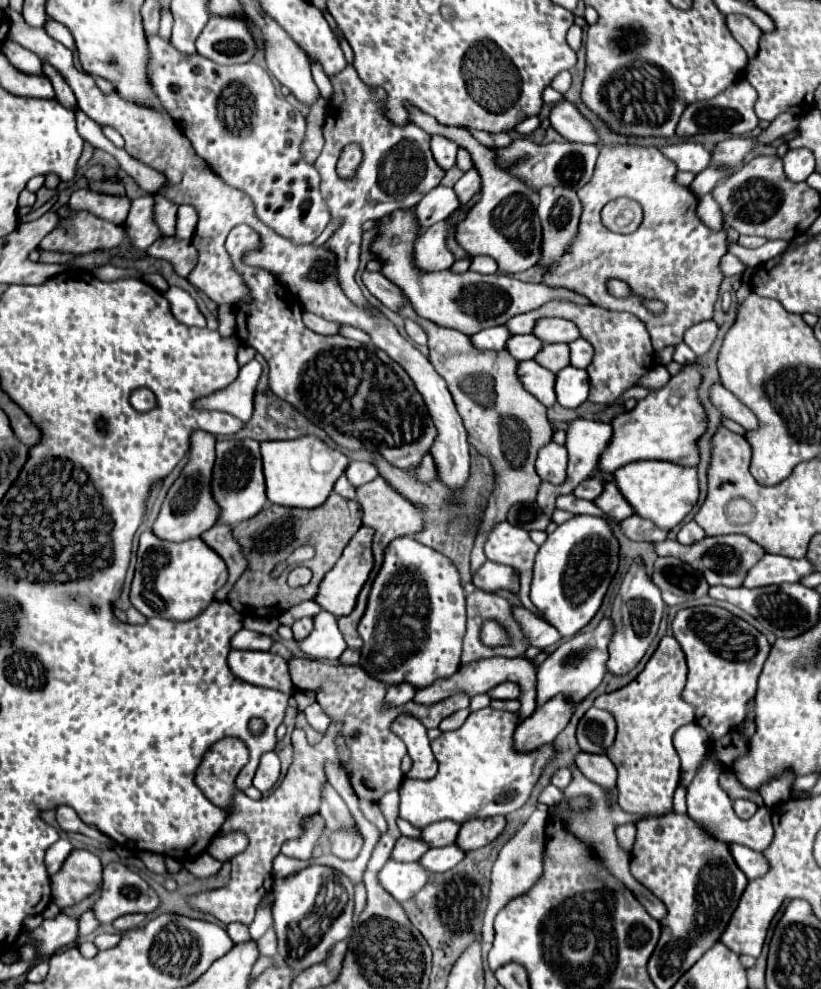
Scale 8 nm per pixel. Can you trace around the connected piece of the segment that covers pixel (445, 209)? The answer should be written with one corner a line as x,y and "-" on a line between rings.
436,186
414,208
416,222
418,222
418,226
422,230
426,230
428,226
434,226
436,222
446,220
458,206
460,206
460,202
458,202
458,198
456,198
456,194
454,194
452,188

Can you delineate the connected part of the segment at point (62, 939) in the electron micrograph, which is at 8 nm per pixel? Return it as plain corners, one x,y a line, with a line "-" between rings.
60,912
54,918
44,920
32,932
32,938
34,938
36,946
40,948
42,956
52,956
58,948
76,942
78,924
80,924
80,918
72,918
72,916
64,914
64,912

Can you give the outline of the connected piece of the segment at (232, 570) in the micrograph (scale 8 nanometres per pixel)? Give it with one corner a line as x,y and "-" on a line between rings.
212,526
210,530
206,530
202,536
200,536
228,566
228,580
226,584
214,594
216,600
226,600
226,594
228,590
234,586
236,578
246,570
246,562
244,562
244,556
240,554
240,548
236,546
236,540
232,538
230,534
230,526

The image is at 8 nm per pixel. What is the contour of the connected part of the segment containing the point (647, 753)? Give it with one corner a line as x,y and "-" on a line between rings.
664,636
660,640
656,652
652,654
652,658
644,666
644,670
630,684
614,690
610,694
600,694
594,700
594,706
608,708
608,712
612,712
612,716
616,718
616,724
618,724
616,740
610,748
606,748
606,756
612,760
612,764
618,770
618,806
626,812
650,814
650,816
660,816
660,814
672,812
672,796
674,796
674,790
678,786
678,776
680,776
680,758
674,750
672,736
680,726
694,722
692,708
686,702
682,702
682,696
680,696
684,686
686,686
684,652
674,636

